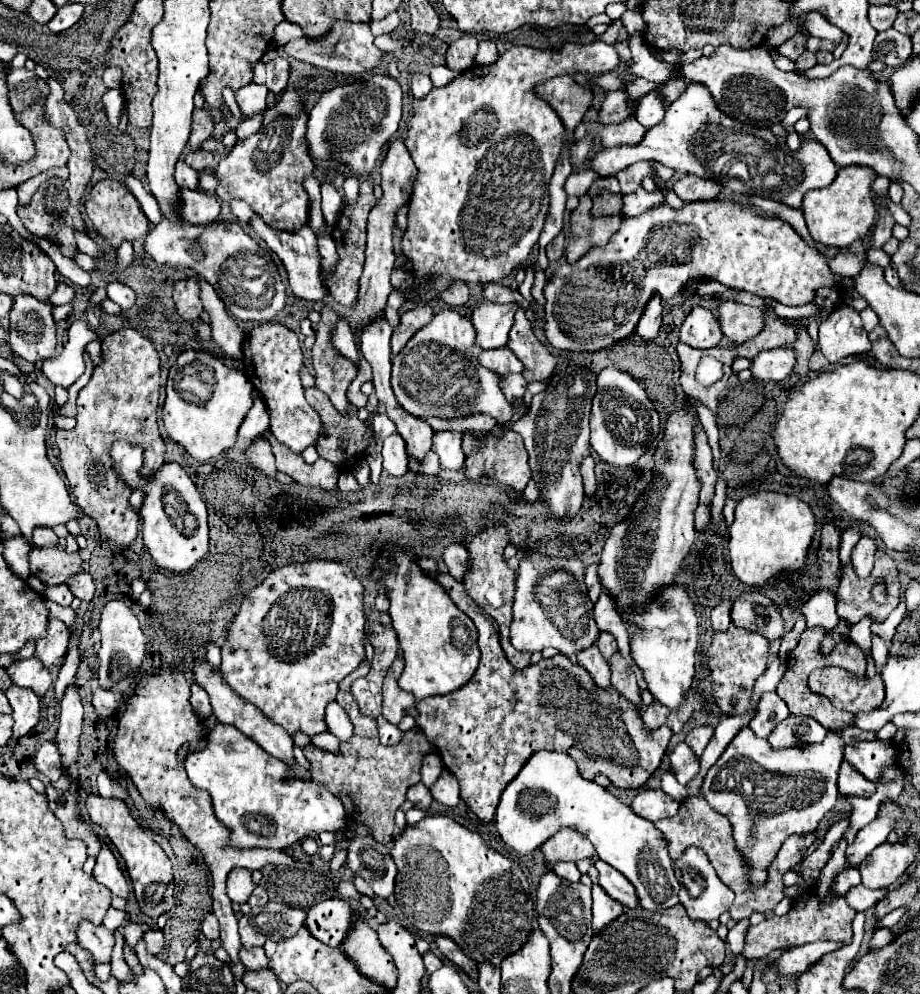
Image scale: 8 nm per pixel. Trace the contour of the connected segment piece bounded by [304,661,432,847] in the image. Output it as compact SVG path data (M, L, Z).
M364 661L358 665L356 671L352 671L342 683L340 691L336 695L336 703L344 707L346 715L350 717L354 725L354 735L348 741L340 743L338 753L340 755L314 755L314 745L308 745L304 749L308 761L310 761L310 777L316 783L328 785L328 789L342 801L346 809L346 819L348 823L364 825L370 829L372 837L390 847L394 841L394 813L396 809L406 801L406 791L408 787L416 785L420 781L420 767L424 755L432 753L432 745L426 741L424 733L418 729L410 729L402 735L402 739L392 745L380 745L378 735L376 735L376 719L374 717L360 717L356 709L356 701L352 701L350 695L350 685L352 681L366 677L370 669L370 663Z

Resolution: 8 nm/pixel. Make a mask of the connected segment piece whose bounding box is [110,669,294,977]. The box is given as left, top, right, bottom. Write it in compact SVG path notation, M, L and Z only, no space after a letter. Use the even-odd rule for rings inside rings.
M148 669L136 685L126 711L118 717L118 731L110 753L114 755L120 769L132 779L146 805L162 811L162 815L168 817L180 829L180 833L202 853L202 859L212 875L212 911L220 921L222 947L232 957L232 973L242 977L244 965L240 965L238 959L242 943L238 935L238 919L234 917L230 907L232 901L226 895L226 877L234 867L254 871L266 865L292 865L294 859L284 851L238 849L230 845L230 831L214 815L208 791L194 787L186 777L184 761L178 759L178 751L184 743L188 743L188 753L196 753L206 747L202 719L196 717L190 705L190 683L184 679L180 669Z

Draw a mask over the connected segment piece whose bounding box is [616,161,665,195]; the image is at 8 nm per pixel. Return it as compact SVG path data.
M648 161L636 163L636 165L632 165L632 169L620 171L620 173L616 175L618 181L620 181L620 187L622 187L622 193L624 193L624 195L626 195L626 193L632 193L634 189L638 189L640 183L642 183L642 179L646 176L652 177L660 190L665 187L665 182L656 177L655 169Z

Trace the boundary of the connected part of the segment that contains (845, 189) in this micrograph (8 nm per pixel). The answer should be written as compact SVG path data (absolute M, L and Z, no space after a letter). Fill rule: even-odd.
M844 167L838 171L838 177L834 183L830 183L824 189L814 189L804 195L802 201L802 213L810 231L810 237L824 245L824 247L848 247L856 239L864 239L874 225L874 219L878 215L878 207L874 203L874 191L870 187L876 173L872 169L864 167Z

